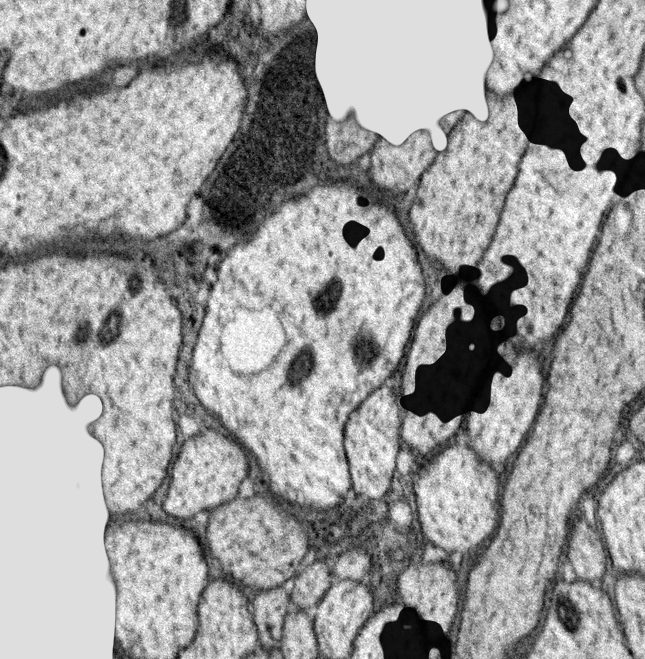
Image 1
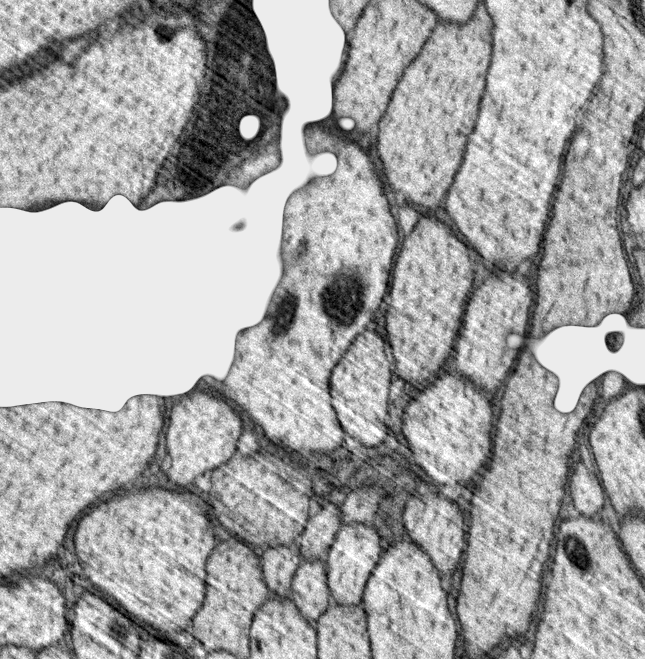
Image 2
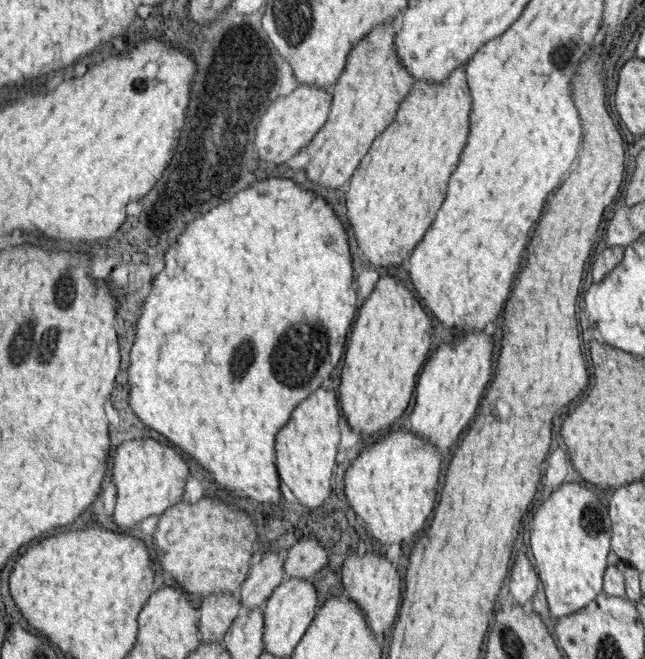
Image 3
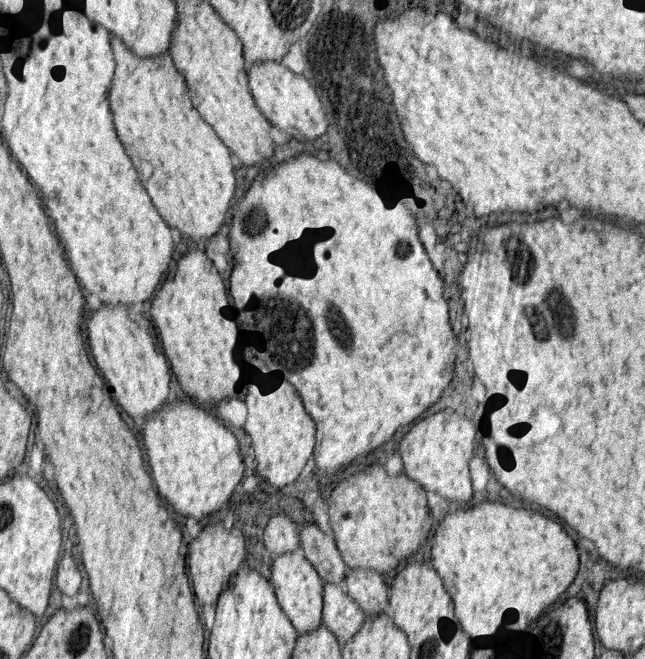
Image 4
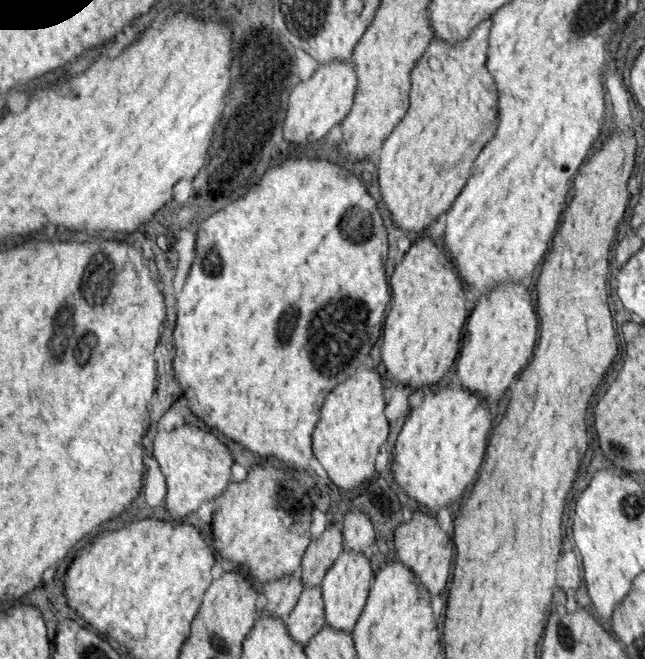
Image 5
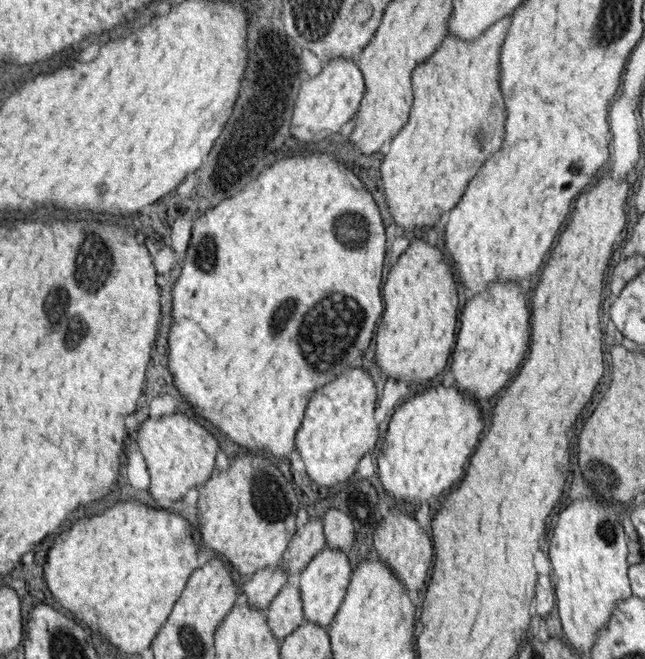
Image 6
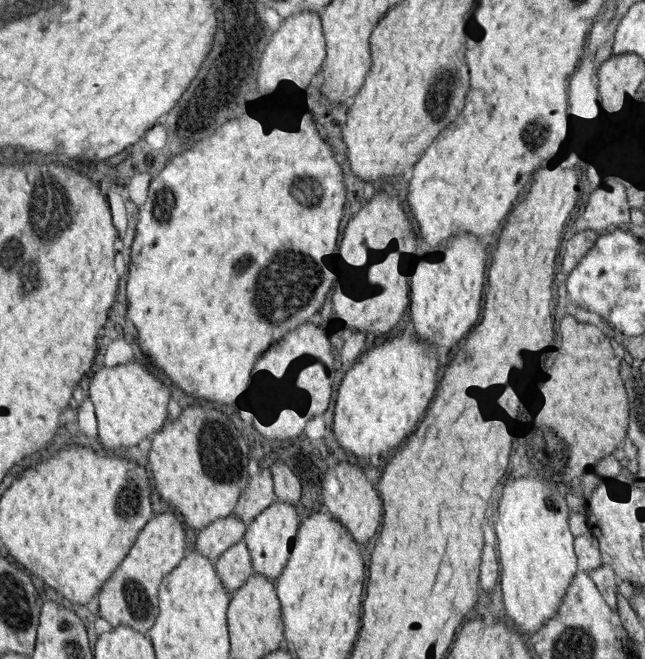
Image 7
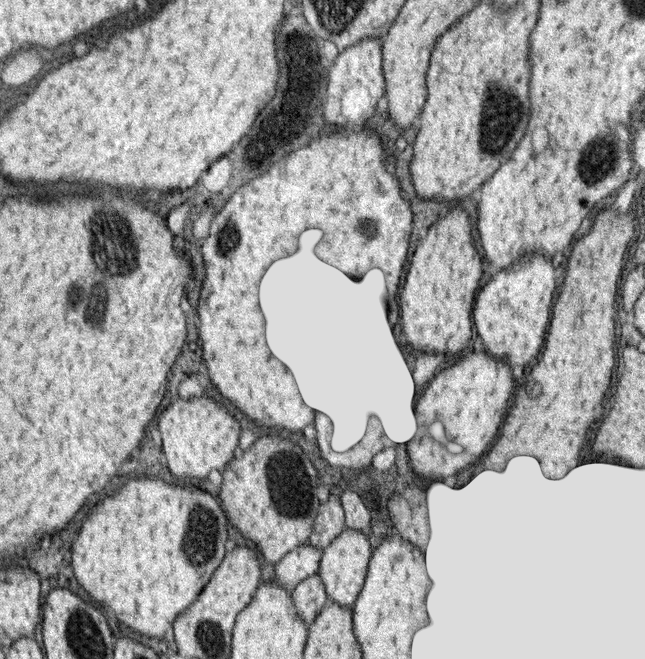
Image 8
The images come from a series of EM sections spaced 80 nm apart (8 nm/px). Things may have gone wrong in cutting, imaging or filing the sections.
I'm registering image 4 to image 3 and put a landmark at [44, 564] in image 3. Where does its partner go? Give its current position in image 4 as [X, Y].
[545, 548]

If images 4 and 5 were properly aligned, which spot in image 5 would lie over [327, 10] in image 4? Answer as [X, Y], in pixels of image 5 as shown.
[268, 25]

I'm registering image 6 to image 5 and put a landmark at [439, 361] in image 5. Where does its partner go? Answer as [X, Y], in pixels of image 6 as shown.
[428, 374]

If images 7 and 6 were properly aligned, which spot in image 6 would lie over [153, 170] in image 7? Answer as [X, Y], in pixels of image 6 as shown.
[195, 209]

